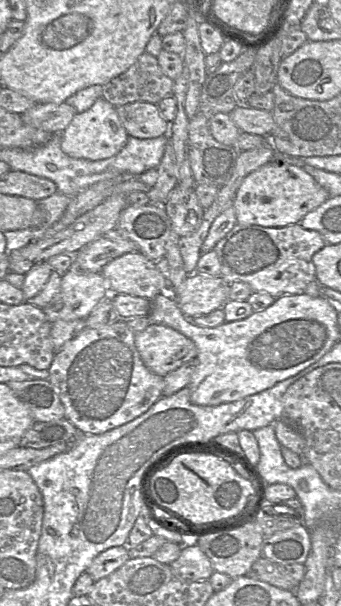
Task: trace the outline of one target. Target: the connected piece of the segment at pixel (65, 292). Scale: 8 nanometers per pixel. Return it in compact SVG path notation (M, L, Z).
M73 260L69 270L62 275L60 291L42 310L51 324L57 320L85 319L108 294L108 285L101 272L83 272Z

